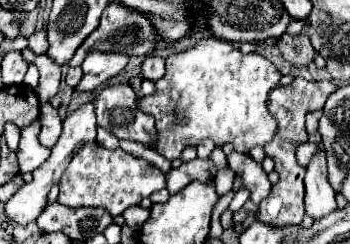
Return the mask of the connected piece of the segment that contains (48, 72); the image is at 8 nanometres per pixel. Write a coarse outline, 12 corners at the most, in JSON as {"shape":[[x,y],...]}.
{"shape":[[46,58],[34,60],[40,70],[42,102],[48,102],[60,86],[60,66]]}

